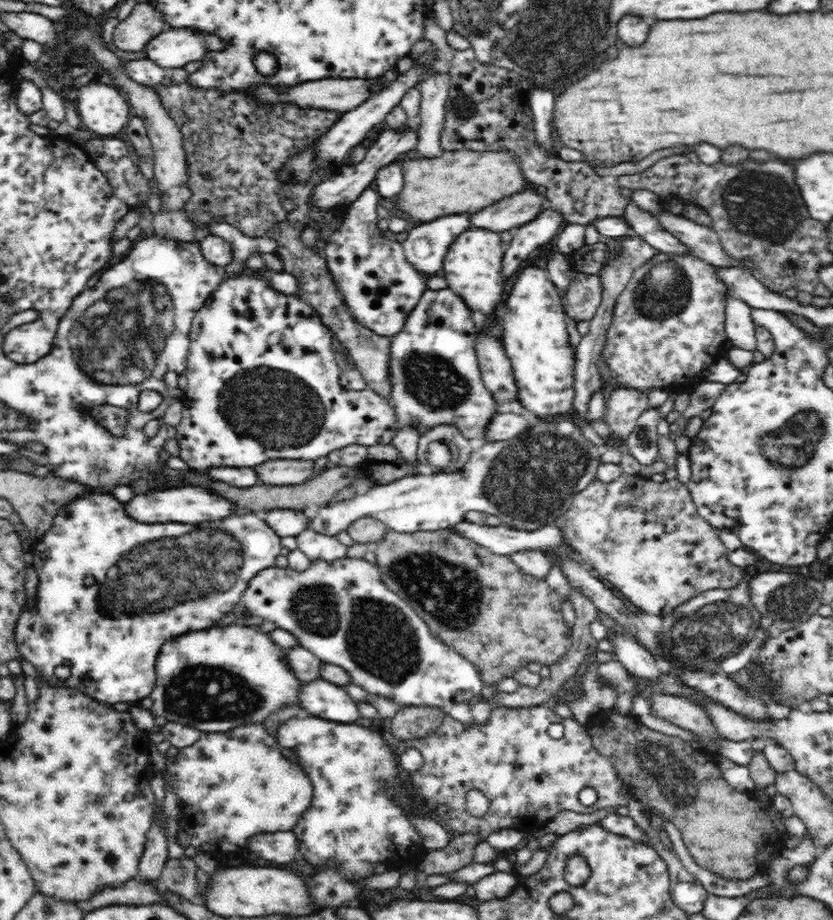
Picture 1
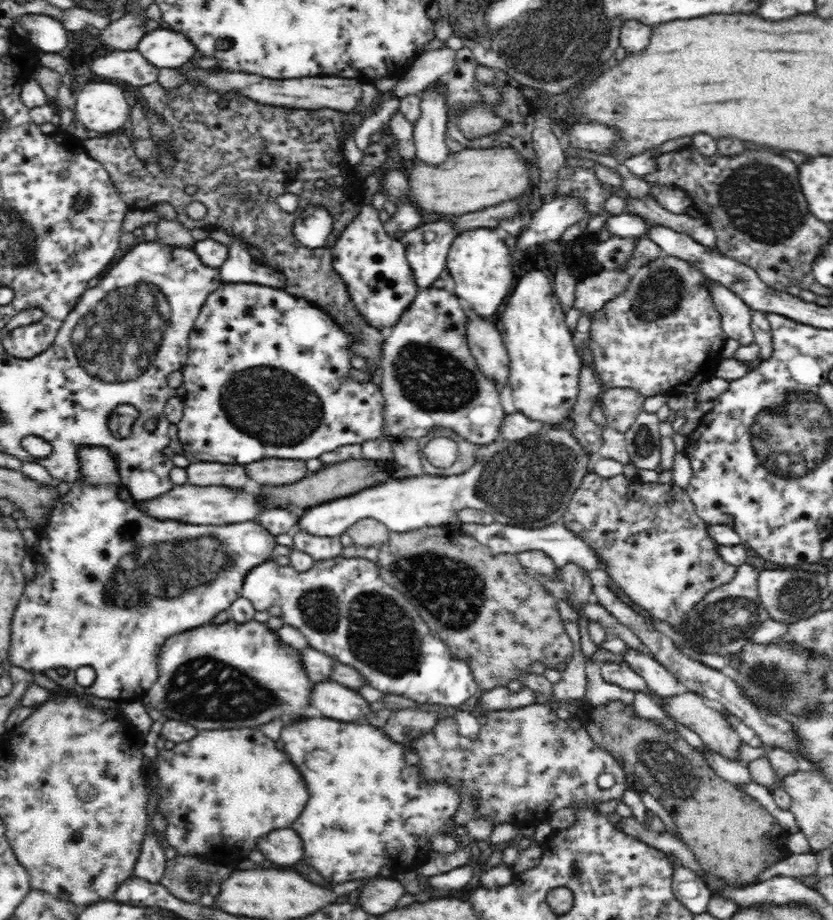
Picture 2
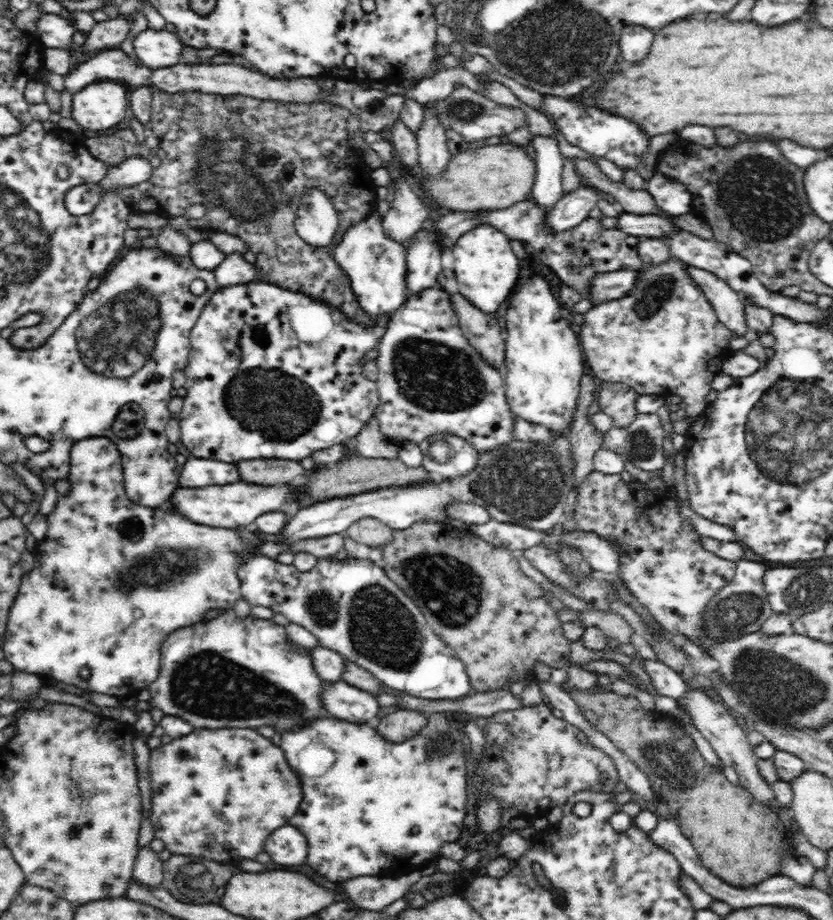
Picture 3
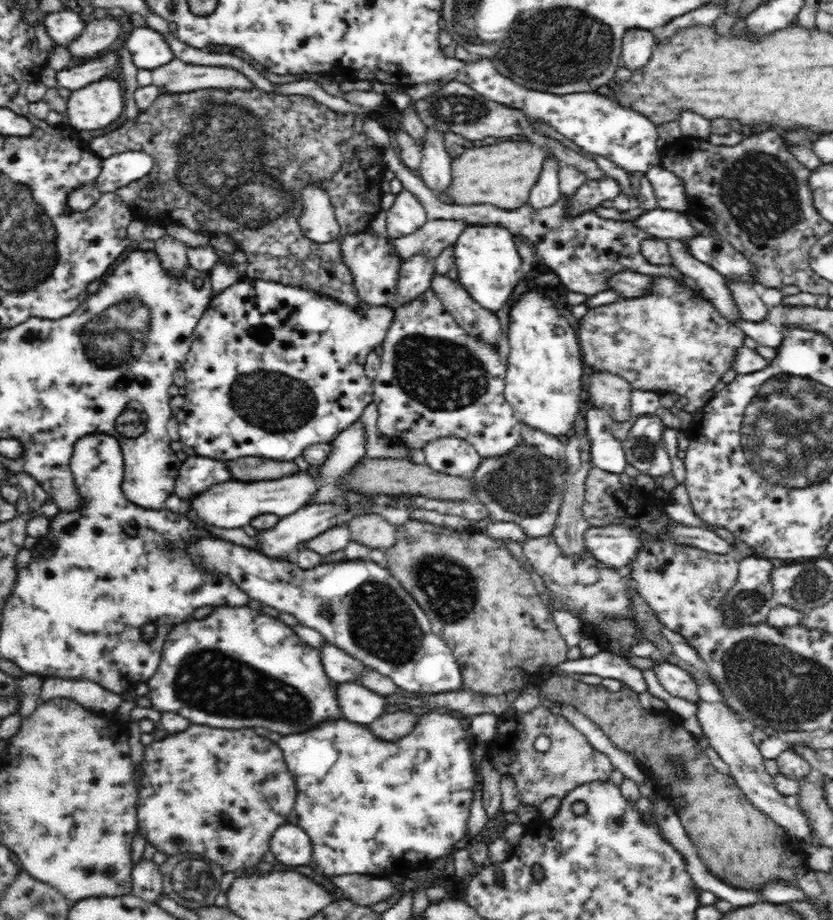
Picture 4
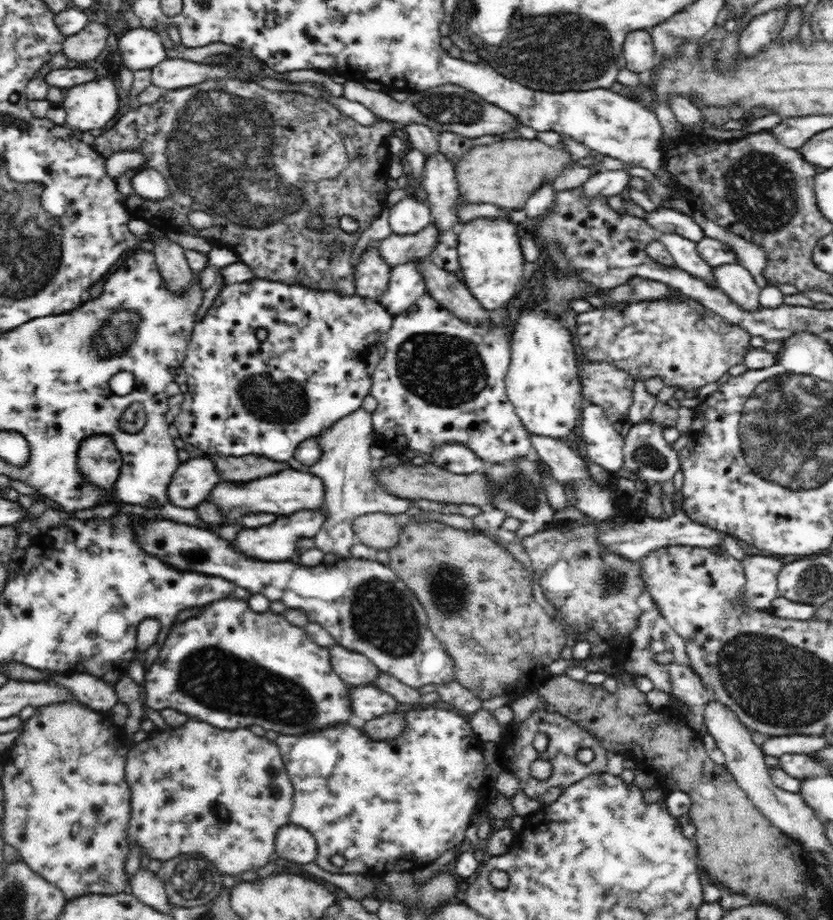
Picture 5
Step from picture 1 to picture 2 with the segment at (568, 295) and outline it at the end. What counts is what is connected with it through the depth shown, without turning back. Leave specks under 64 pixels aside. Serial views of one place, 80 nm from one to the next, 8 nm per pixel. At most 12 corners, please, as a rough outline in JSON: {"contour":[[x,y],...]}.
{"contour":[[597,269],[578,278],[572,308],[595,313],[619,296],[628,273]]}

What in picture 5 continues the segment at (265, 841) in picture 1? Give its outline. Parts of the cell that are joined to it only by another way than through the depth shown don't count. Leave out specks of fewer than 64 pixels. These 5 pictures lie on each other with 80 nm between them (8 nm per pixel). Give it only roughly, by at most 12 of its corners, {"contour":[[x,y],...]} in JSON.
{"contour":[[289,822],[276,833],[284,862],[312,866],[316,839]]}

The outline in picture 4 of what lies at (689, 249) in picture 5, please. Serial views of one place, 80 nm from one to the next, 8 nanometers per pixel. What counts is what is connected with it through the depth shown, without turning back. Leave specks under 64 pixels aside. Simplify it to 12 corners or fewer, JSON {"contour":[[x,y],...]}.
{"contour":[[668,240],[674,266],[726,321],[742,319],[726,279]]}

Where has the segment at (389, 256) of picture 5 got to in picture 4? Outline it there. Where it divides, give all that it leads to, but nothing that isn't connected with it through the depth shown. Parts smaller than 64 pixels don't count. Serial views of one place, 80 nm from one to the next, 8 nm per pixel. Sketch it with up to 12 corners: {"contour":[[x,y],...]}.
{"contour":[[428,219],[390,241],[402,262],[412,254],[436,258],[470,224]]}

